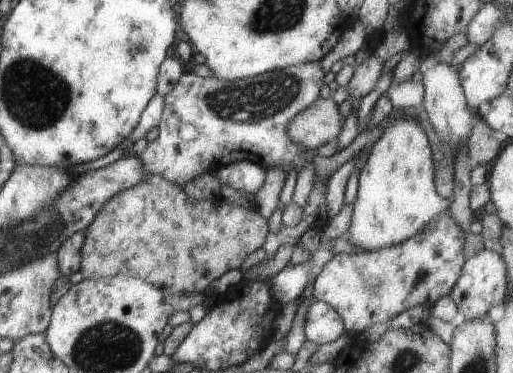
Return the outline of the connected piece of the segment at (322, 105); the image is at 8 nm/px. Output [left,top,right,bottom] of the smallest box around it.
[288,98,344,150]

